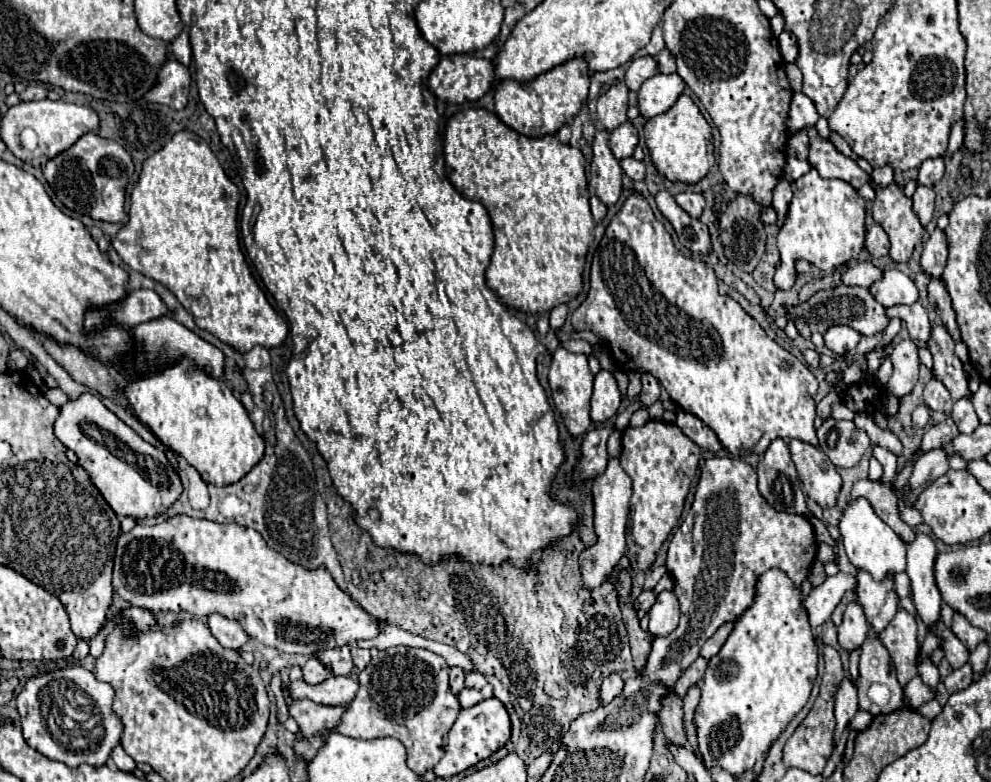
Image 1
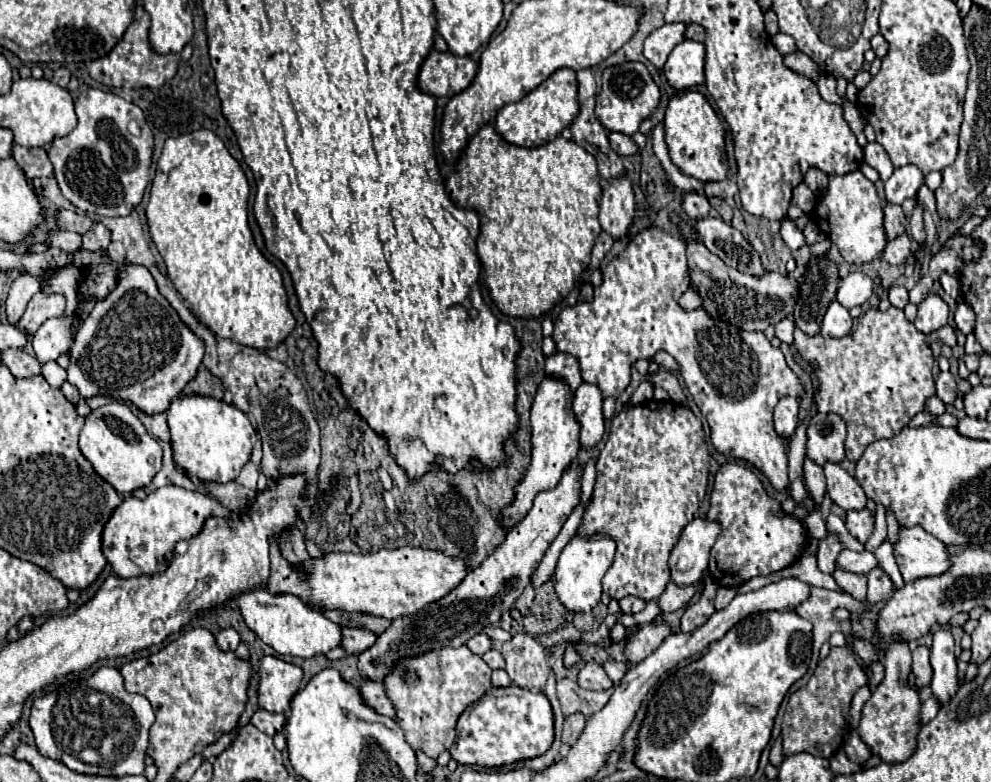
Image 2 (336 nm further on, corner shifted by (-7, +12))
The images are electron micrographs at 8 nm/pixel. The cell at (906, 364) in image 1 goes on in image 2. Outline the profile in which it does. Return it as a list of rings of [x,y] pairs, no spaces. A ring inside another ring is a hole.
[[[928,294],[928,298],[924,298],[924,302],[918,306],[918,316],[914,320],[914,326],[920,332],[930,334],[948,322],[948,314],[950,314],[948,304],[938,294]]]

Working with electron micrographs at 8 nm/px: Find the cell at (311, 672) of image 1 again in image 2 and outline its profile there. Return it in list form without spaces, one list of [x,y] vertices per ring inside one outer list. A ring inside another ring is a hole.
[[[344,628],[342,646],[348,654],[360,654],[376,642],[376,634],[366,628]]]

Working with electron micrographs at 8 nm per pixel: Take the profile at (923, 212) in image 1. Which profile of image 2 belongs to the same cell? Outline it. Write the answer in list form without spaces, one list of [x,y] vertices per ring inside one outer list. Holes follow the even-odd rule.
[[[916,206],[912,218],[910,218],[910,236],[918,242],[918,244],[924,244],[926,240],[926,232],[924,232],[924,224],[922,224],[922,208]]]

